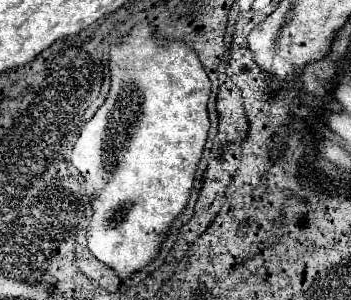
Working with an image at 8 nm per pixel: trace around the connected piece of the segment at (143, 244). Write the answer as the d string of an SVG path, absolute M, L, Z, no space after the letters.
M147 22L135 24L125 36L121 36L113 42L113 46L111 46L111 90L109 90L109 96L103 102L103 106L95 112L95 116L85 124L81 136L77 138L75 148L73 148L71 162L79 170L79 174L83 176L83 188L85 188L85 192L93 204L93 216L91 216L91 224L87 228L87 248L99 262L103 262L107 268L111 268L121 280L131 278L131 274L135 274L135 272L141 272L159 256L159 250L167 238L169 226L175 222L175 218L185 210L185 206L189 202L191 188L195 182L195 172L197 172L201 154L205 150L205 142L207 142L209 126L211 126L209 114L207 114L209 94L211 94L211 80L209 80L207 72L203 70L203 64L201 64L197 52L193 48L189 48L185 42L173 42L173 40L157 38L153 28Z

